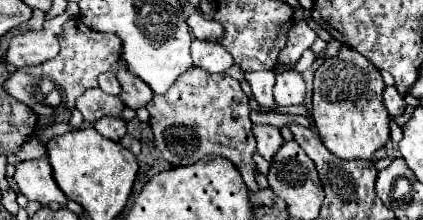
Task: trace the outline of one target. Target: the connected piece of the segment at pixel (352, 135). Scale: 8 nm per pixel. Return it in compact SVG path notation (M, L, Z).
M343 46L339 56L327 58L315 72L315 88L313 88L313 120L317 124L317 132L325 148L343 158L343 160L373 160L373 152L383 148L389 140L389 112L383 108L381 92L385 84L379 70L359 52L349 46Z

